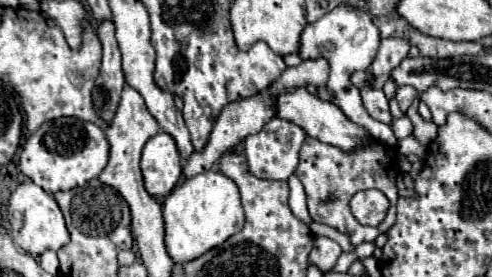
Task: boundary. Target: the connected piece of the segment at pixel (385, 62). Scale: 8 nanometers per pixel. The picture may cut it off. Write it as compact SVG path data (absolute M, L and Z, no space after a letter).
M391 37L381 41L379 53L371 63L371 71L375 75L375 87L383 87L383 83L389 79L389 71L393 71L393 67L397 67L397 63L401 63L401 59L407 57L409 47L411 45L405 39Z

